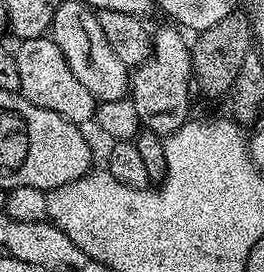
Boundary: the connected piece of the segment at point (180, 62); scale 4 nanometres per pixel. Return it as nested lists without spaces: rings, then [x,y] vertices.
[[[170,27],[154,29],[149,58],[131,72],[129,89],[129,98],[133,106],[137,106],[137,118],[140,125],[164,138],[181,130],[181,126],[187,123],[192,115],[191,44],[183,37],[186,35],[178,27]]]

